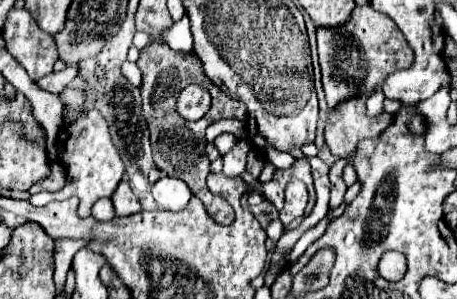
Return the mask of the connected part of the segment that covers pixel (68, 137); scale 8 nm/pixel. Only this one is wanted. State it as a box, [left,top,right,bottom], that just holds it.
[29,110,123,218]

